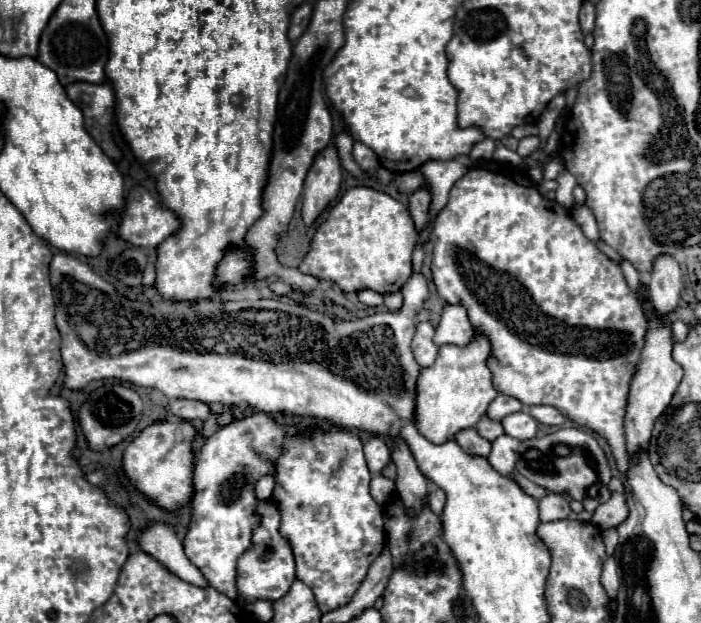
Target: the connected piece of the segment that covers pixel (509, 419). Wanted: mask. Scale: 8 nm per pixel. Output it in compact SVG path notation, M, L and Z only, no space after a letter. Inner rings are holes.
M516 412L516 414L508 414L502 420L502 426L508 436L518 438L518 440L530 440L536 434L538 422L526 412Z

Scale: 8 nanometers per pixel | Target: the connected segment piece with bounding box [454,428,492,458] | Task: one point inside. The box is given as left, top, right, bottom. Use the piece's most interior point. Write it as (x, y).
(468, 440)

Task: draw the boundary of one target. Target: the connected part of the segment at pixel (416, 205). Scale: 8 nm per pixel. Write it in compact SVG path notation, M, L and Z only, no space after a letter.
M422 188L422 190L418 190L410 196L410 214L412 214L414 224L416 224L418 230L422 230L426 226L428 218L430 218L430 212L428 212L430 210L428 208L430 200L432 200L432 196L430 196L428 188Z

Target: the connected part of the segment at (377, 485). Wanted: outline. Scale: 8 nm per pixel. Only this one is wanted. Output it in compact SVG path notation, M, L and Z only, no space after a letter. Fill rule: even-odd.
M376 474L370 482L370 494L378 504L384 504L386 498L394 492L394 488L396 488L396 484L390 478L384 478L382 474Z

